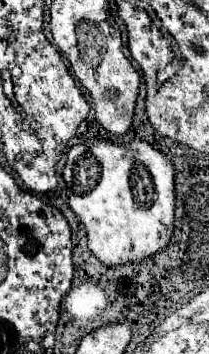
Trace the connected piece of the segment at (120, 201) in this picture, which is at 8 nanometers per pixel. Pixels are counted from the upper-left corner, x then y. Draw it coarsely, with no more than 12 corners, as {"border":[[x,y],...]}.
{"border":[[150,143],[74,145],[68,207],[102,265],[170,243],[174,165]]}

